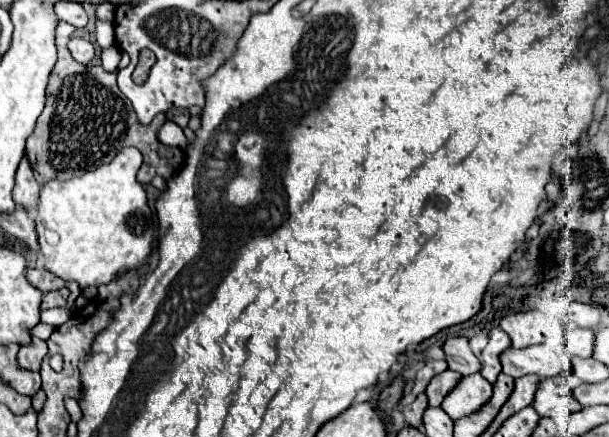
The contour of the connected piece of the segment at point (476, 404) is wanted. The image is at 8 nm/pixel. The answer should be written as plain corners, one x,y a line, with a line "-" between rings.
470,374
464,376
458,386
454,386
454,390
444,396
440,406
452,420
456,420
478,410
484,402
488,402
490,392
492,384
486,382
486,378
482,378
480,374

